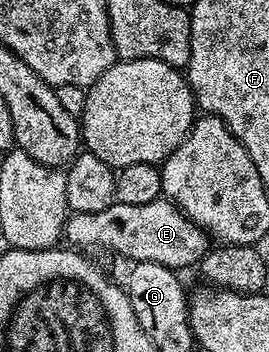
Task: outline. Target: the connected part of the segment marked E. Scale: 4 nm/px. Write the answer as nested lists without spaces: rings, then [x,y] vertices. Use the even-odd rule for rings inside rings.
[[[162,197],[148,205],[124,205],[115,201],[100,213],[71,214],[65,221],[64,239],[74,249],[103,247],[134,263],[156,261],[175,269],[201,264],[212,246],[211,236],[203,228]]]

